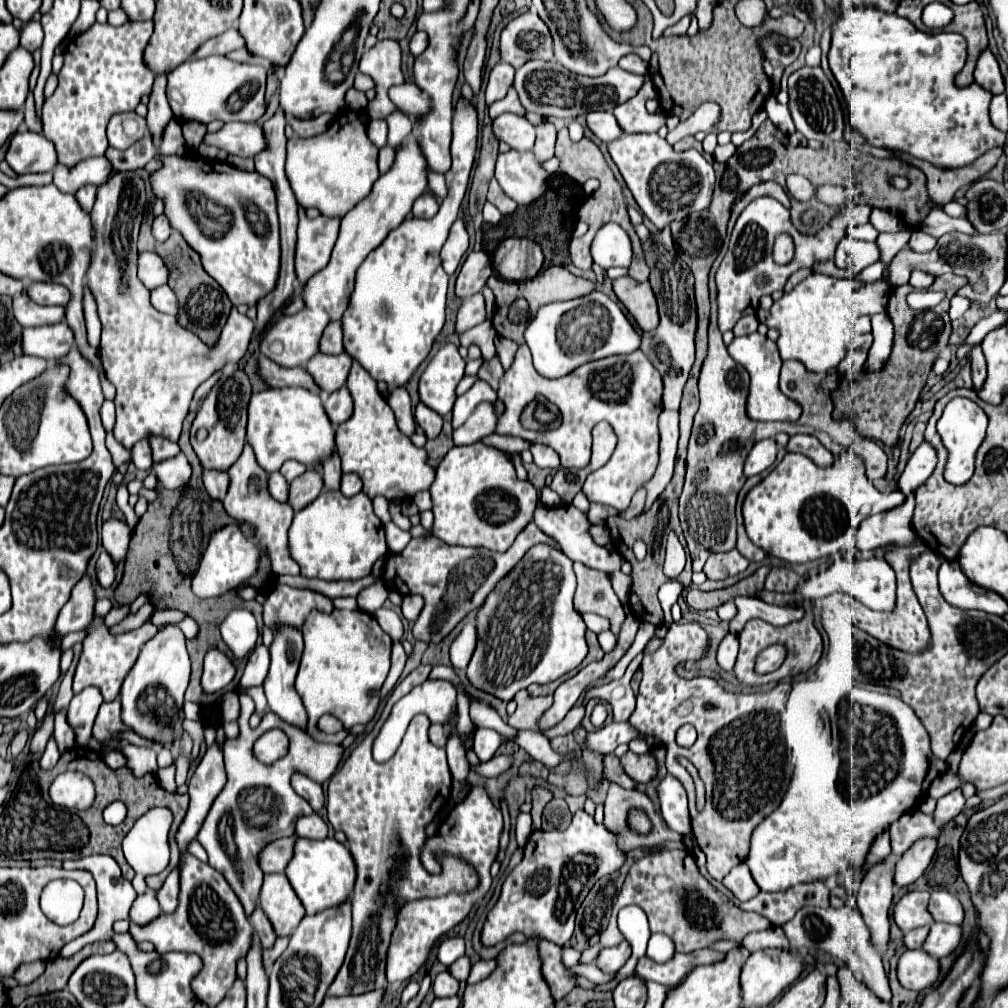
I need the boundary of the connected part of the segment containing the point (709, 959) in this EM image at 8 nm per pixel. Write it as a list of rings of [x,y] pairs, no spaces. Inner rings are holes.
[[[698,949],[692,953],[676,953],[674,959],[666,961],[666,963],[654,963],[648,957],[642,957],[636,965],[636,973],[644,979],[656,981],[660,985],[668,985],[674,987],[676,983],[680,983],[690,971],[694,971],[698,965],[714,965],[718,961],[722,961],[726,955],[714,949]]]

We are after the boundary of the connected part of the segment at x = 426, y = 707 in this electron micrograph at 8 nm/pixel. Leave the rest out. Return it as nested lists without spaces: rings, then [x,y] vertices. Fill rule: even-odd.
[[[428,679],[424,685],[412,689],[408,697],[414,697],[412,703],[418,713],[428,715],[432,723],[444,725],[456,719],[456,689],[450,681]]]

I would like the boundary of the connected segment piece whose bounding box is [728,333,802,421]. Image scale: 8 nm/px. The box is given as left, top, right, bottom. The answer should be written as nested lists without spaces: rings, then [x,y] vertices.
[[[760,333],[736,337],[728,345],[728,353],[734,361],[738,361],[748,373],[750,373],[750,395],[748,395],[748,417],[754,421],[796,421],[802,413],[800,405],[796,405],[792,399],[788,399],[780,391],[780,367],[782,359],[778,353],[778,347],[772,339]]]

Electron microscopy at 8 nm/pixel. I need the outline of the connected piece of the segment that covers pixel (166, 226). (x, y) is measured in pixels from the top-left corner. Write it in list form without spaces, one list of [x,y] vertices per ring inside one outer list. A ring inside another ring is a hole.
[[[158,215],[154,219],[154,237],[156,237],[156,241],[164,243],[164,239],[168,239],[170,233],[172,233],[172,225],[170,225],[168,217],[166,215]]]

